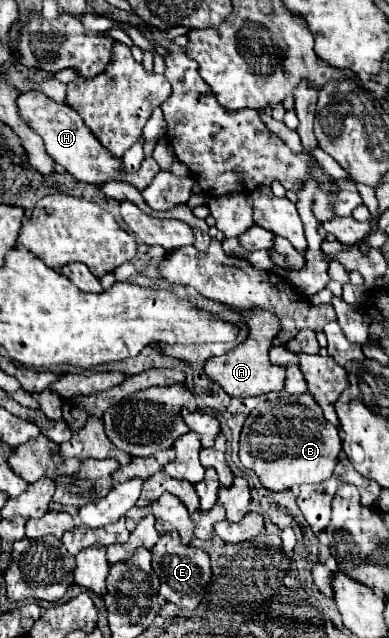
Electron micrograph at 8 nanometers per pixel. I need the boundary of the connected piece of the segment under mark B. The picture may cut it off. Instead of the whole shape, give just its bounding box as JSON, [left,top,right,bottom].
[240,394,342,492]

